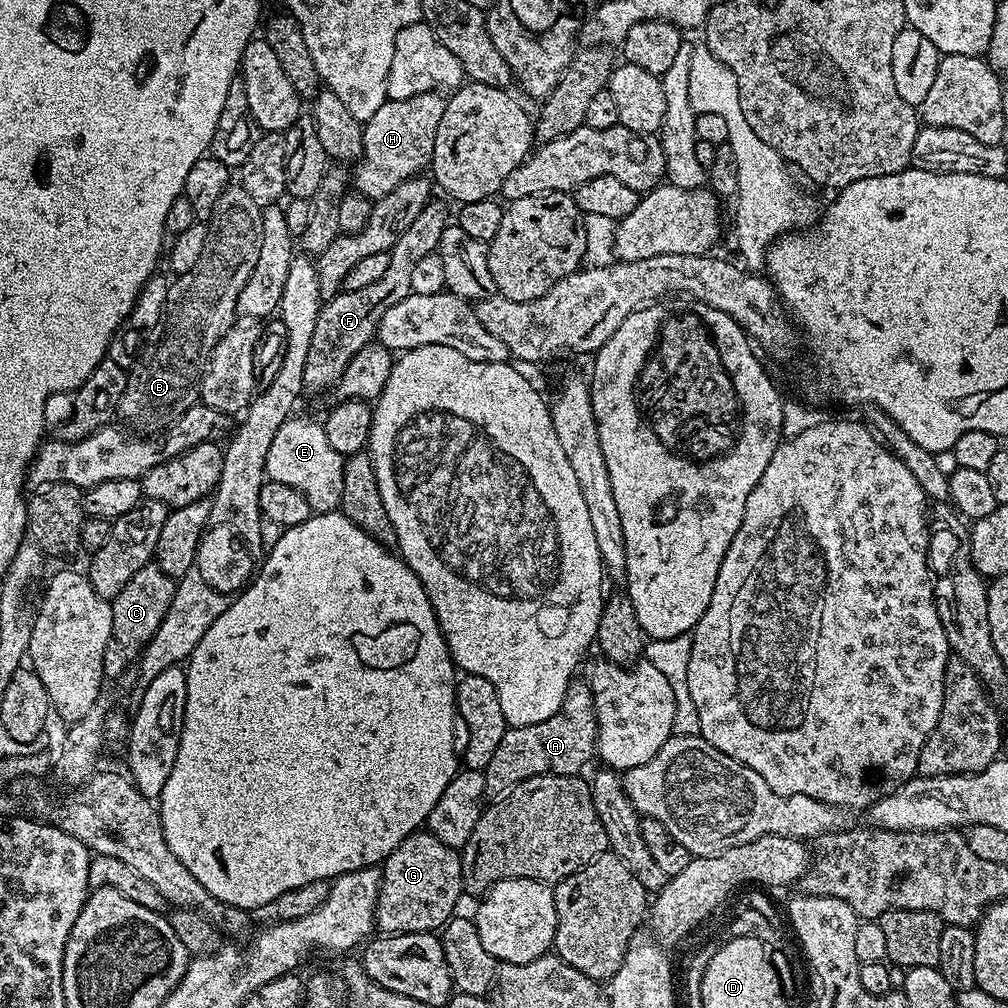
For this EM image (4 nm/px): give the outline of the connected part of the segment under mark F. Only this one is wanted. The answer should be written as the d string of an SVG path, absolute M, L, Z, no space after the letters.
M429 202L418 218L415 218L403 231L402 236L394 242L392 250L388 252L390 266L386 266L378 282L373 282L371 286L365 286L362 290L341 290L321 307L318 326L314 326L314 338L310 342L309 352L306 353L305 393L324 392L331 384L333 387L346 370L346 366L350 366L350 358L354 358L354 354L358 354L362 346L376 340L382 314L386 314L390 306L402 302L402 298L413 292L410 281L415 264L421 258L426 258L426 254L439 249L442 230L448 227L449 223L450 216L444 213L443 206Z

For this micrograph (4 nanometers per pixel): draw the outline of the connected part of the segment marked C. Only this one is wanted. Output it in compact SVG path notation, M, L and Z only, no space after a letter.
M154 562L142 566L126 586L122 586L122 594L112 601L112 629L110 642L106 642L104 655L105 677L120 676L128 663L135 661L145 646L154 638L158 626L162 626L162 618L166 618L166 610L170 610L170 602L174 598L176 580L168 576Z

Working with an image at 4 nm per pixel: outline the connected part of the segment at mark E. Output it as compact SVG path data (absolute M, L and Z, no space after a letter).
M300 415L289 416L282 426L278 426L278 434L274 434L274 442L270 442L270 450L266 454L264 475L274 482L294 486L294 490L298 490L298 494L310 502L313 513L335 512L342 498L342 474L346 457L330 446L323 423L316 421L315 424Z

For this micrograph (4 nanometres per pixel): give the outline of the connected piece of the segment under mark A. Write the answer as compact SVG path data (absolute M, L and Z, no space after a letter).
M573 678L568 684L568 693L564 696L564 706L561 711L555 712L546 722L538 722L534 726L518 726L509 728L502 734L502 742L498 742L498 750L490 757L490 762L484 767L484 787L489 793L507 794L513 786L521 780L529 780L535 776L574 776L583 773L588 759L593 759L596 752L596 735L598 734L598 722L594 710L594 698L587 679Z

